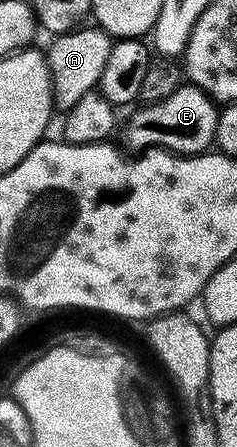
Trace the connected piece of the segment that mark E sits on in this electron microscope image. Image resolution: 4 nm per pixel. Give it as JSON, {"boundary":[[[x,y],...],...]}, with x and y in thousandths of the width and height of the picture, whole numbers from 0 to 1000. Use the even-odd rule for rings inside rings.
{"boundary":[[[768,186],[688,224],[603,235],[608,239],[574,246],[527,280],[519,273],[511,282],[506,298],[519,298],[511,322],[527,331],[624,333],[650,327],[789,351],[857,345],[899,327],[924,242],[878,210],[819,188]]]}

